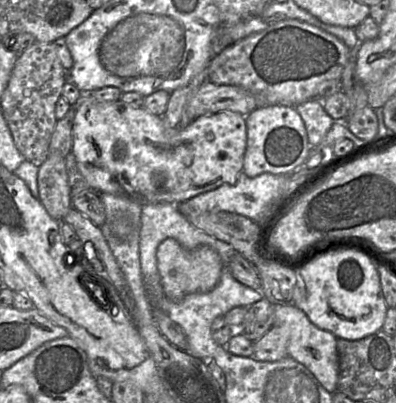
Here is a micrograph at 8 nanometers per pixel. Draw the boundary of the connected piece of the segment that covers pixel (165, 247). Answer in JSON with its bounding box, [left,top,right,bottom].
[156,238,223,302]

